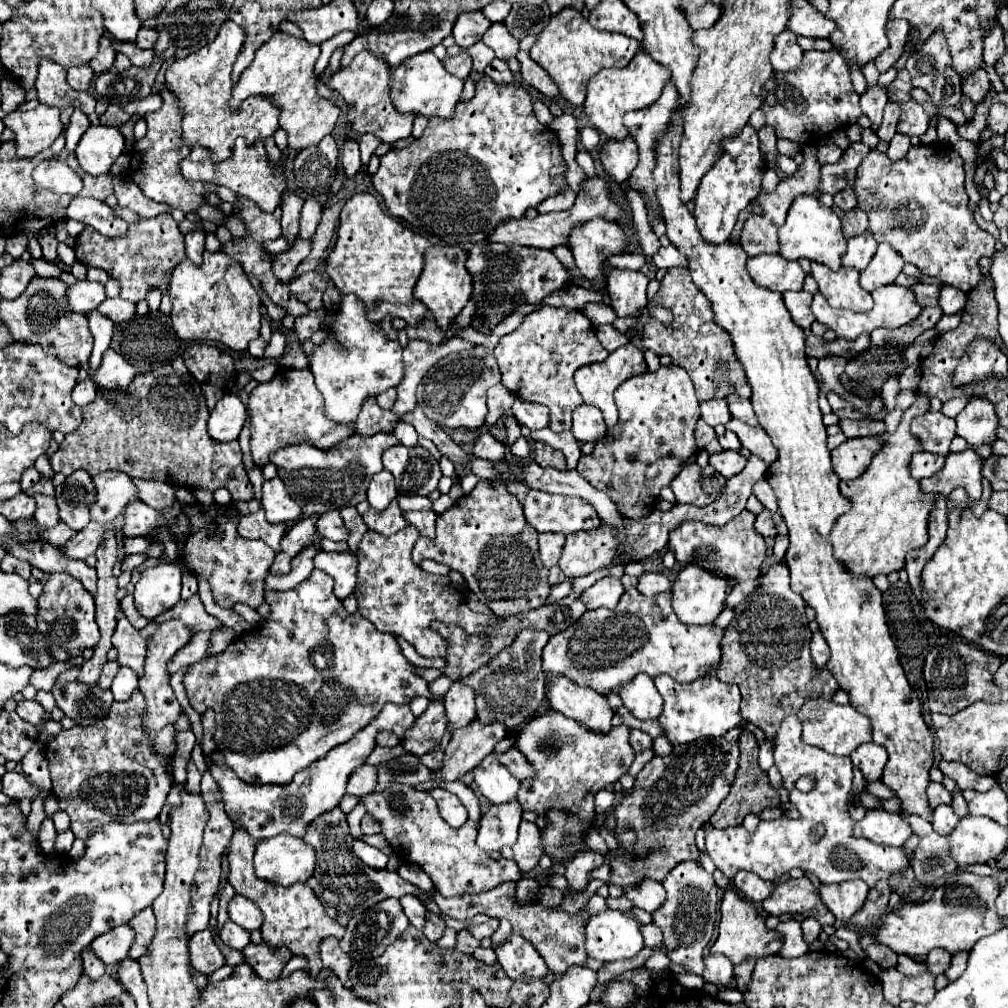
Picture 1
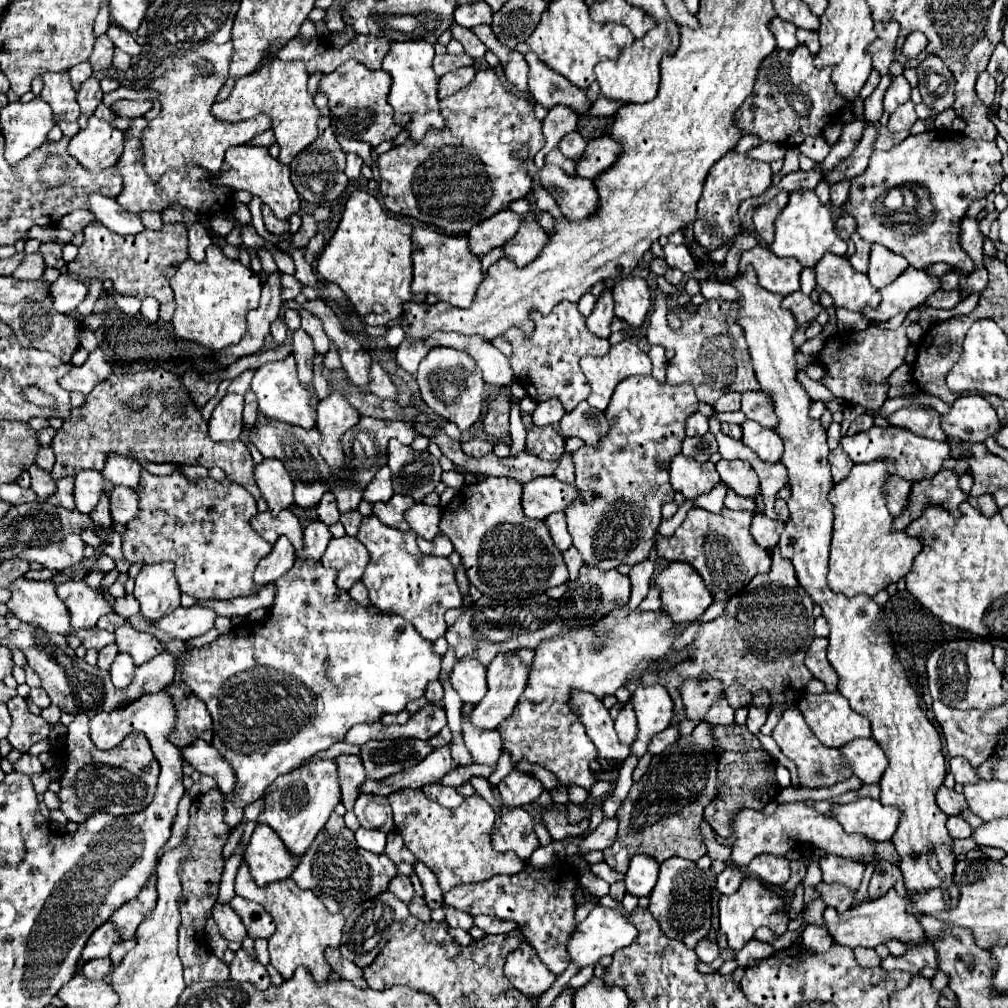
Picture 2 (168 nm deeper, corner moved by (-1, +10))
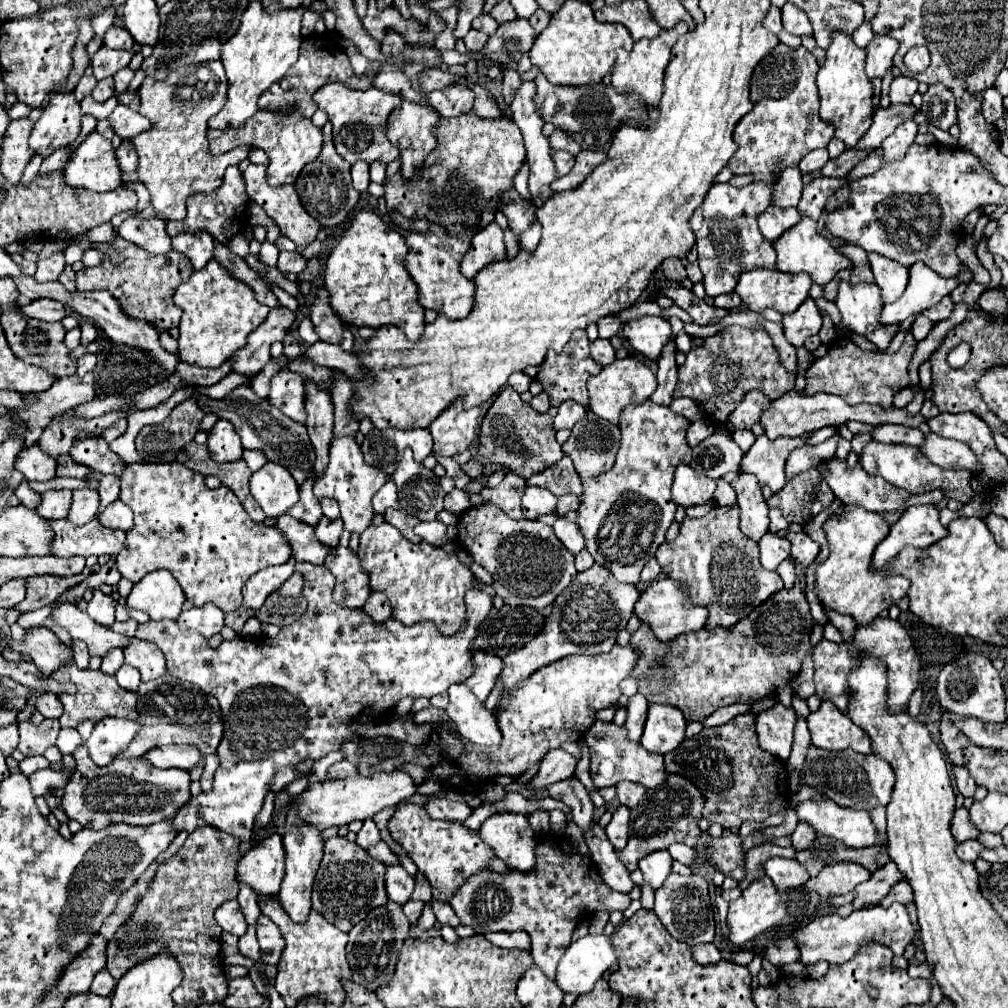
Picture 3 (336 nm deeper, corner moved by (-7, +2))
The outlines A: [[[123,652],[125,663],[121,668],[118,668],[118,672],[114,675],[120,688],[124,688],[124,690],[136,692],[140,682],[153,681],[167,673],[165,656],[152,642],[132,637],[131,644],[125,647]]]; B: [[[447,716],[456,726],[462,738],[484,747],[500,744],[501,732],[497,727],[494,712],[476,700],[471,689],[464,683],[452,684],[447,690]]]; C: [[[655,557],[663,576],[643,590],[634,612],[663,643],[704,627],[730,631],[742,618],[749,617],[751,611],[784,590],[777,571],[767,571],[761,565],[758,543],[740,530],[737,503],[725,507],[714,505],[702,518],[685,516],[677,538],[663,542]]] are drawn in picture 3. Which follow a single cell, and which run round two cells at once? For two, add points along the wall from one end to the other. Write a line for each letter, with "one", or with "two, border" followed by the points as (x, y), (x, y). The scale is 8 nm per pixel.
A: two, border (125, 663), (132, 665), (138, 671), (142, 681)
B: one
C: two, border (663, 576), (678, 582), (687, 599), (706, 610), (705, 626)

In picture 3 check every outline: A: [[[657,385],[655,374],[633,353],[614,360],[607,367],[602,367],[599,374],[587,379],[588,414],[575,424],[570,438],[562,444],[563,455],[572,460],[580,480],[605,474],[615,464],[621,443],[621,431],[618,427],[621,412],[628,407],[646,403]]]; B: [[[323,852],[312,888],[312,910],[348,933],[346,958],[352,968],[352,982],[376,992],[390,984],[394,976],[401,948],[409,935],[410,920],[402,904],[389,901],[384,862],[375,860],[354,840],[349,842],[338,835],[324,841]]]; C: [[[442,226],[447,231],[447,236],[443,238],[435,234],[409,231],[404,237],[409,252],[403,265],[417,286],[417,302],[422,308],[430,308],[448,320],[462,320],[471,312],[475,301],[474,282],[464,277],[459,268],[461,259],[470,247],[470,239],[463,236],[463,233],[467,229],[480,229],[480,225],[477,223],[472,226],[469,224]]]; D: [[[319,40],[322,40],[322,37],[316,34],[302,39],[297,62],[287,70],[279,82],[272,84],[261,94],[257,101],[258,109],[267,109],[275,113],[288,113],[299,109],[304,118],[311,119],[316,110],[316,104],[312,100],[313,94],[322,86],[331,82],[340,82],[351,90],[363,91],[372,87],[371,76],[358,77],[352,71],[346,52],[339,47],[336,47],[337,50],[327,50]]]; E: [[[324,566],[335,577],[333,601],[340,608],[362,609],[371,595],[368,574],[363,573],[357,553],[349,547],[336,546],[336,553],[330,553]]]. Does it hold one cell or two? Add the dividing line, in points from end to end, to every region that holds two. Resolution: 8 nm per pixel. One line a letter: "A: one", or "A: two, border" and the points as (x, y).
A: two, border (588, 411), (592, 411), (617, 425)
B: two, border (388, 901), (383, 905), (374, 907), (347, 932)
C: one
D: one
E: one

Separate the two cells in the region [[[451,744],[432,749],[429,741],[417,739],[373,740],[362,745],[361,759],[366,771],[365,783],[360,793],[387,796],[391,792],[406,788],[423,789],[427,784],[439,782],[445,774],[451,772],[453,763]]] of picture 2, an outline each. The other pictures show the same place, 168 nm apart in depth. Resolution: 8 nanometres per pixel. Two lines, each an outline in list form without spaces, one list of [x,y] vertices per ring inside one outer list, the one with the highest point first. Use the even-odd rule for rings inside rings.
[[[383,739],[362,745],[360,757],[365,767],[366,777],[376,782],[420,764],[431,751],[429,741]]]
[[[453,742],[443,745],[441,748],[432,749],[420,764],[407,768],[394,776],[389,776],[388,779],[374,782],[366,778],[360,793],[386,797],[391,792],[406,788],[423,789],[427,784],[439,782],[445,774],[456,768],[451,754],[451,744]]]

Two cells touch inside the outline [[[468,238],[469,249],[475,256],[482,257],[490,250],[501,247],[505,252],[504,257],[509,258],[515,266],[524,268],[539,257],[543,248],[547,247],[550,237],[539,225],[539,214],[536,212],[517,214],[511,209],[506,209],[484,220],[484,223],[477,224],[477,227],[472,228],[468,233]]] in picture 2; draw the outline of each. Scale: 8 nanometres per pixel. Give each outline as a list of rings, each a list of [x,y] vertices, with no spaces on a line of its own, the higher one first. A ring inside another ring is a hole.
[[[511,209],[497,212],[496,215],[484,220],[484,223],[477,224],[477,227],[468,233],[469,249],[475,256],[482,257],[490,250],[512,240],[524,223],[530,223],[531,226],[538,225],[539,214],[532,211],[517,214]]]
[[[524,223],[515,237],[500,247],[505,252],[504,257],[509,258],[515,266],[524,268],[539,257],[543,248],[547,247],[549,238],[539,224],[531,226],[530,223]]]

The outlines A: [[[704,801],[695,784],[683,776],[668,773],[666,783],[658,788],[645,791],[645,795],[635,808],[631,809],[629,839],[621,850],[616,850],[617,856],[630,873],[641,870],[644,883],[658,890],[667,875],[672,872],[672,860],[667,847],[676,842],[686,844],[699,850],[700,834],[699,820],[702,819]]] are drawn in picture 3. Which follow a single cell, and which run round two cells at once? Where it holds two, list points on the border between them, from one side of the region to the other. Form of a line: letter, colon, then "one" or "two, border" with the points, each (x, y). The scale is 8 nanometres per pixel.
A: two, border (665, 849), (655, 849), (645, 855), (637, 863), (638, 868)

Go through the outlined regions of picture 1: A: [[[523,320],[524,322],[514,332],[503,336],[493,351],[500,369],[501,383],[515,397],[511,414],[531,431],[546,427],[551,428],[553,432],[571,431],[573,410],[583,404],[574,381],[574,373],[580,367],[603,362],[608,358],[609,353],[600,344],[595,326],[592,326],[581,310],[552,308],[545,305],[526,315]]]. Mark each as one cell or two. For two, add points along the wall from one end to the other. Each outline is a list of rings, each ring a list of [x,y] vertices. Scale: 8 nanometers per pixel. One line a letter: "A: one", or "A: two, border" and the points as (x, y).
A: two, border (515, 399), (518, 398), (523, 401), (544, 405), (549, 413), (549, 426)

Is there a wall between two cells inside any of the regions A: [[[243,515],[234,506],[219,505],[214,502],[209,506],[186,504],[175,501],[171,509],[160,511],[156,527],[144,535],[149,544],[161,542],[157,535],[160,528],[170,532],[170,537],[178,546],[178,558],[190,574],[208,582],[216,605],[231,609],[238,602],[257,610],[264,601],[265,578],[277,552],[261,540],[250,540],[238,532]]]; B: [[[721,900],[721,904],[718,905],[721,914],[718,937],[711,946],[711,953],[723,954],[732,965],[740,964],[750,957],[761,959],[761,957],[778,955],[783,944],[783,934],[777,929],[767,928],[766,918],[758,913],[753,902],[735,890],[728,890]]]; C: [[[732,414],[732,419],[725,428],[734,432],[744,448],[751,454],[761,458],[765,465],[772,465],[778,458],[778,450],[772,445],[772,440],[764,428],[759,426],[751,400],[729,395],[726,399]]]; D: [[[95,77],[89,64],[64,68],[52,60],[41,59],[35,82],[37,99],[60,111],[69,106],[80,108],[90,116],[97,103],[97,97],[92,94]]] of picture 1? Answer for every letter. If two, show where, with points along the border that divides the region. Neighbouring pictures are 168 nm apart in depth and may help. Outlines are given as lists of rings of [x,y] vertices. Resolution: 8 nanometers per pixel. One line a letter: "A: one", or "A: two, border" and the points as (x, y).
A: one
B: one
C: two, border (732, 417), (752, 426), (758, 426)
D: two, border (67, 68), (66, 81), (78, 91), (88, 90), (91, 92)

